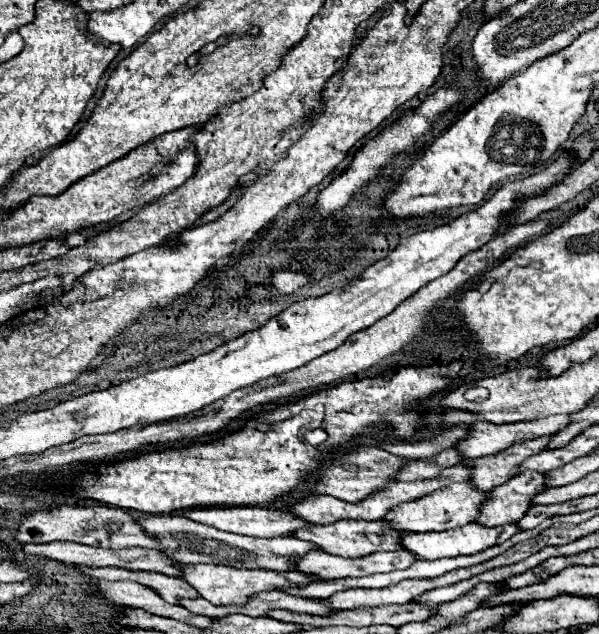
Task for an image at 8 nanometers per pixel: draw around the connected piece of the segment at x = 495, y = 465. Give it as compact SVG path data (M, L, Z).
M542 436L520 444L512 444L512 448L506 448L488 458L462 458L462 464L472 464L472 488L488 492L494 486L508 482L512 476L518 474L518 464L528 456L542 452L548 442L550 438Z

